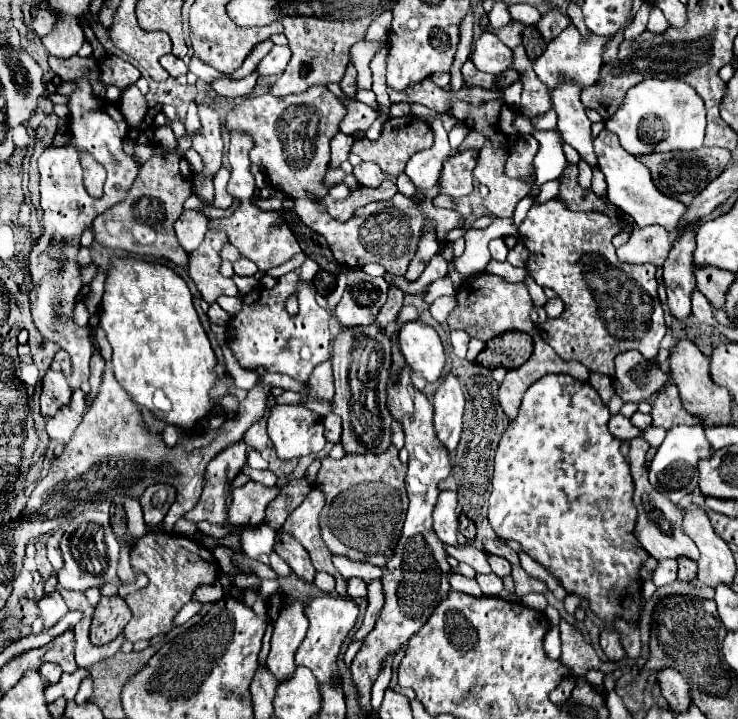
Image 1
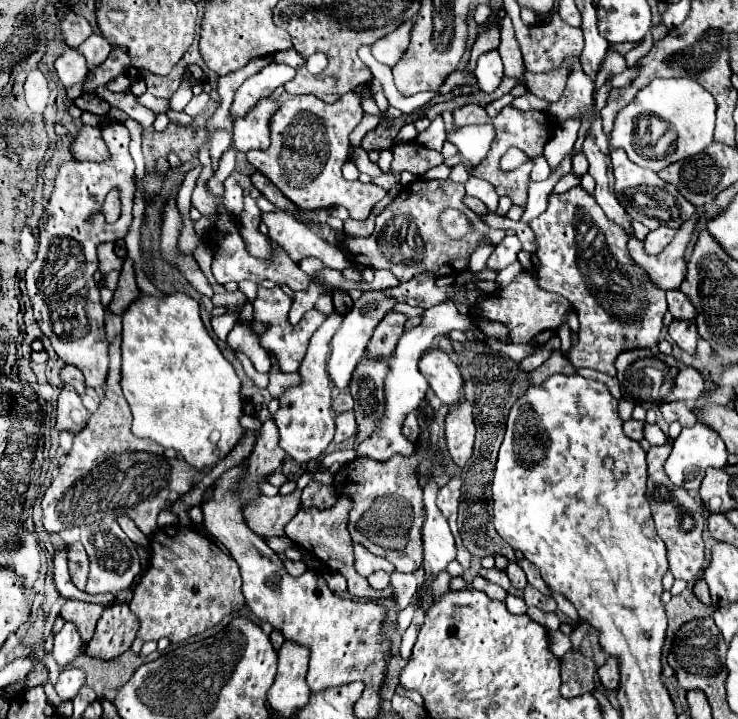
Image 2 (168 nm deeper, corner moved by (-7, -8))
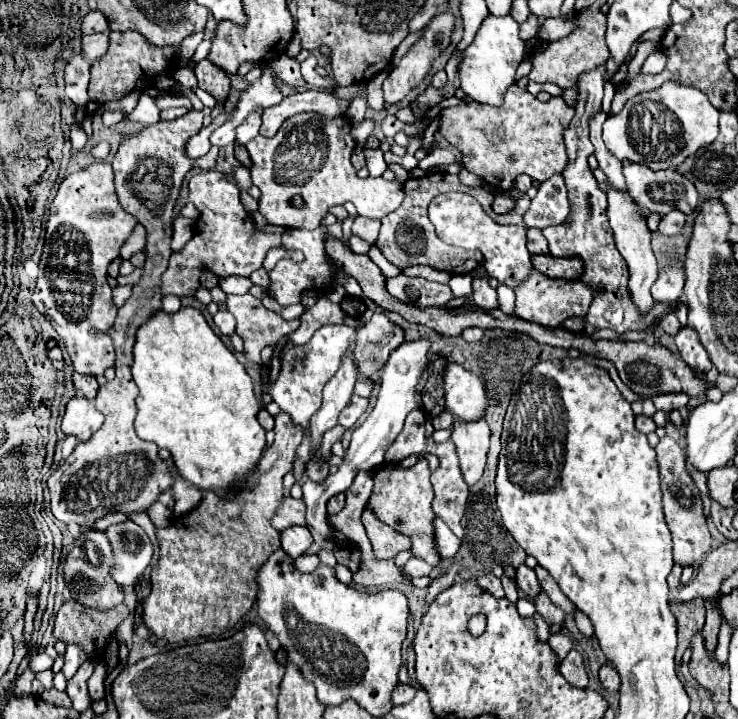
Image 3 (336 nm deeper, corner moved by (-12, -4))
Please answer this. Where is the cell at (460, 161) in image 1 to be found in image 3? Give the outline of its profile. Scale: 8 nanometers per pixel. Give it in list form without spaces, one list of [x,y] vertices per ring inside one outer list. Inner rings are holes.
[[[498,194],[492,208],[494,208],[496,214],[508,214],[508,212],[512,212],[516,208],[516,202],[508,194]]]

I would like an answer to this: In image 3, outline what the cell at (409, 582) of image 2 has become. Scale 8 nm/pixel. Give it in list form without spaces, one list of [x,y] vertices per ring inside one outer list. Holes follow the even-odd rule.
[[[412,558],[406,562],[404,570],[410,574],[410,576],[424,576],[424,574],[430,574],[432,572],[432,566],[428,562],[424,562],[422,558]]]

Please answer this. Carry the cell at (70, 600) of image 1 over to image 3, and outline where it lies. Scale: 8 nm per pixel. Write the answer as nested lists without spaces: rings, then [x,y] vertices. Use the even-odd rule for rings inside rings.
[[[68,600],[62,604],[62,608],[56,614],[56,622],[54,622],[54,638],[62,640],[66,644],[76,644],[80,646],[88,658],[100,658],[104,654],[104,648],[108,644],[108,640],[114,636],[118,624],[128,618],[128,608],[126,604],[120,604],[112,610],[88,610],[84,606],[80,606],[74,600]]]

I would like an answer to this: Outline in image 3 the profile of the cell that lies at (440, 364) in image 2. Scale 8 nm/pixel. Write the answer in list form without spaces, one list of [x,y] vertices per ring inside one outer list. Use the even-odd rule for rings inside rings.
[[[448,362],[444,374],[444,390],[446,406],[458,420],[476,422],[484,418],[488,398],[482,380],[474,372],[464,370],[456,362]]]

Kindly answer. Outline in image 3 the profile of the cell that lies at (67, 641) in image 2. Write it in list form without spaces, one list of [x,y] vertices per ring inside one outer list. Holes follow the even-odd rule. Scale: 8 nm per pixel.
[[[68,646],[66,656],[64,656],[64,668],[62,668],[64,676],[70,680],[70,678],[76,674],[76,670],[80,668],[80,664],[82,664],[84,660],[86,660],[86,658],[84,658],[84,652],[82,652],[78,646]]]

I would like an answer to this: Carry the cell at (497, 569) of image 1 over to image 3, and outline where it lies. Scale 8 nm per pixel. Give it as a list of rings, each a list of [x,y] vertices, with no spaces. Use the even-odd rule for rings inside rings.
[[[522,564],[522,566],[518,566],[516,568],[516,584],[518,584],[518,588],[524,592],[524,594],[528,594],[530,598],[536,598],[538,594],[540,594],[540,582],[538,582],[538,578],[536,578],[536,574],[534,574],[534,570],[532,568],[528,568],[526,564]]]

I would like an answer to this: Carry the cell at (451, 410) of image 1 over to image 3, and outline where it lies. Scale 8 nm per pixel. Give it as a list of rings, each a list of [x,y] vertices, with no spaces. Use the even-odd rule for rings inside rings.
[[[486,420],[452,424],[452,442],[456,446],[460,470],[468,486],[476,484],[484,474],[488,438],[490,438],[490,430]]]

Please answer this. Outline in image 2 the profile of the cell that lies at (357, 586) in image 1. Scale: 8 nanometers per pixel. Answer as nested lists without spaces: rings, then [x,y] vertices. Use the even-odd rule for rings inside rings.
[[[375,572],[367,580],[369,580],[371,588],[375,588],[375,590],[385,590],[389,586],[389,576],[383,574],[383,572]]]

